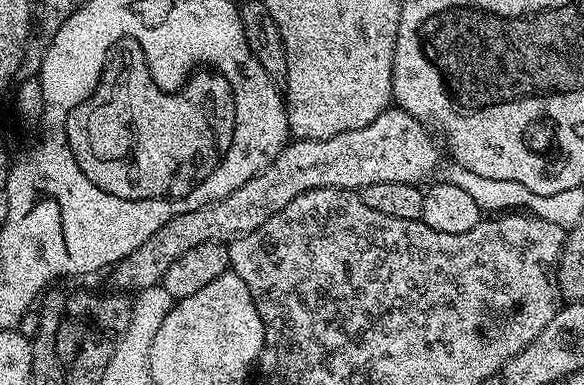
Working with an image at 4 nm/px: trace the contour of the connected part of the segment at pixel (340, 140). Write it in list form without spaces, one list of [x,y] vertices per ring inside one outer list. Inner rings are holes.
[[[389,107],[384,113],[377,115],[377,119],[373,119],[373,123],[369,123],[369,127],[361,127],[357,131],[345,131],[341,135],[333,135],[333,139],[292,140],[283,146],[283,150],[277,155],[277,159],[273,159],[273,163],[268,169],[263,169],[256,177],[249,179],[249,183],[241,183],[241,187],[237,187],[237,191],[225,195],[225,199],[217,199],[205,207],[197,207],[197,211],[185,211],[181,215],[169,219],[169,223],[165,223],[165,227],[161,227],[153,235],[149,235],[149,239],[145,239],[145,243],[141,243],[141,247],[137,247],[137,251],[125,255],[125,259],[121,259],[110,270],[111,281],[115,284],[112,286],[118,292],[134,295],[141,292],[142,289],[158,285],[162,282],[165,271],[169,271],[169,266],[177,259],[181,259],[181,255],[185,255],[185,251],[210,241],[230,243],[249,231],[257,231],[257,227],[261,227],[261,223],[265,223],[265,219],[277,215],[277,211],[281,211],[281,207],[293,203],[293,199],[297,199],[297,195],[301,195],[305,191],[314,189],[353,189],[358,191],[369,187],[369,183],[409,183],[422,186],[428,180],[426,177],[435,168],[436,172],[441,165],[441,160],[439,161],[440,142],[438,140],[435,142],[431,136],[433,136],[432,130],[422,121],[409,115],[404,109]]]

